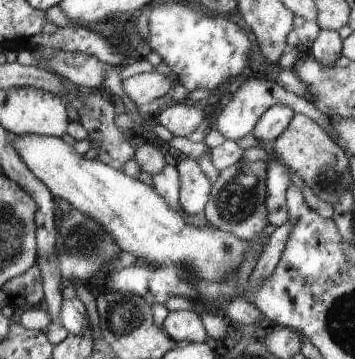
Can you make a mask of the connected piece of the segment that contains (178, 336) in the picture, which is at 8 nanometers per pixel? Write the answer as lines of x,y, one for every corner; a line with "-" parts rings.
173,309
169,311
162,328
176,342
207,342
208,340
202,319
193,310

